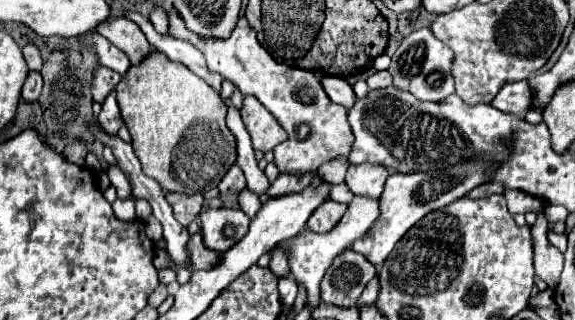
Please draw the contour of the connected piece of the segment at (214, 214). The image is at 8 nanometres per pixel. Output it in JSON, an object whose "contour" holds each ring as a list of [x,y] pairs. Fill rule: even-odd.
{"contour":[[[206,209],[200,213],[200,219],[204,245],[218,253],[238,243],[250,225],[250,217],[240,209]]]}

